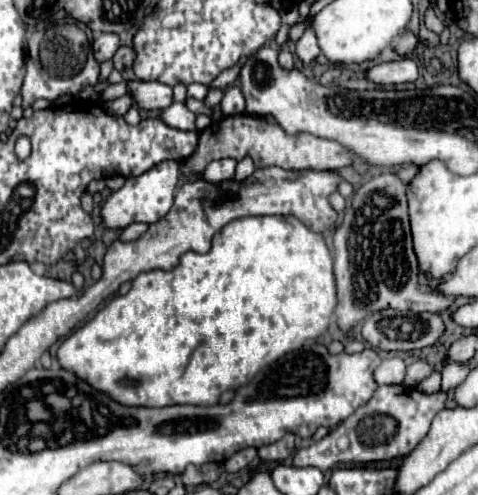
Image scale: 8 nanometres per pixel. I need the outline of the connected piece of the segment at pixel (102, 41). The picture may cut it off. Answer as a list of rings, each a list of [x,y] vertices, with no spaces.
[[[100,34],[92,42],[94,58],[98,58],[98,62],[106,62],[106,60],[110,60],[114,56],[118,46],[120,46],[120,40],[118,40],[116,34]]]

